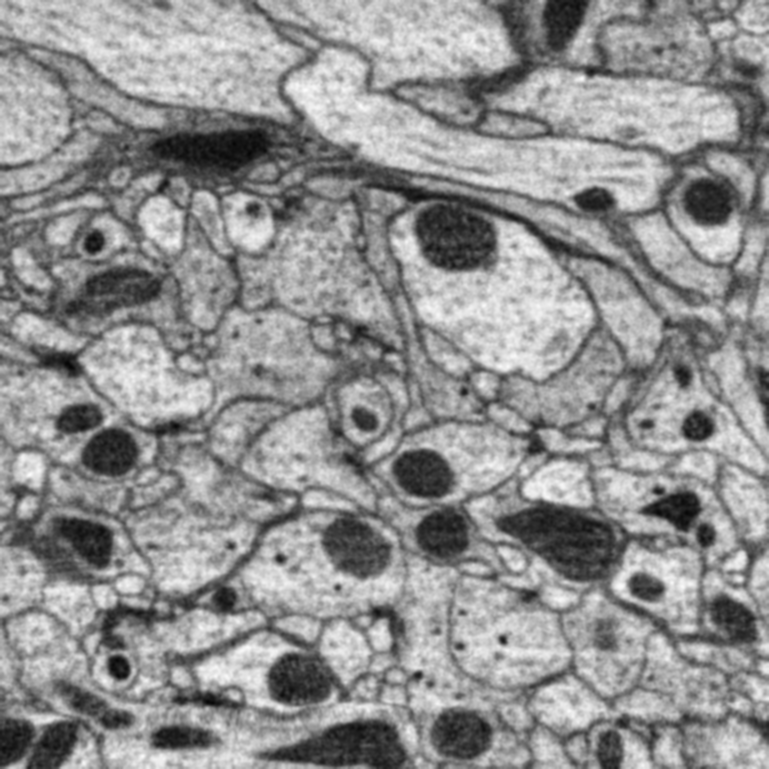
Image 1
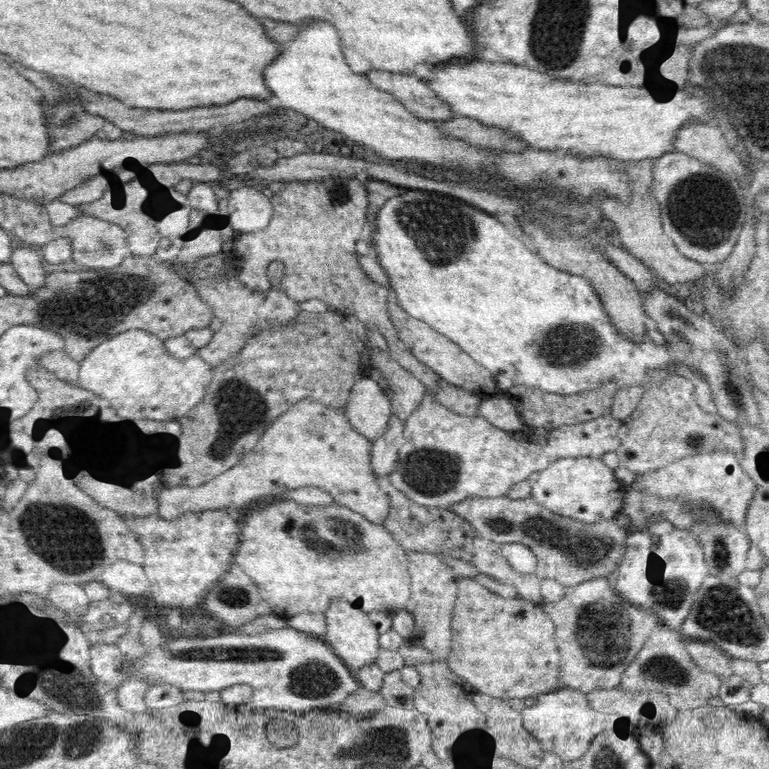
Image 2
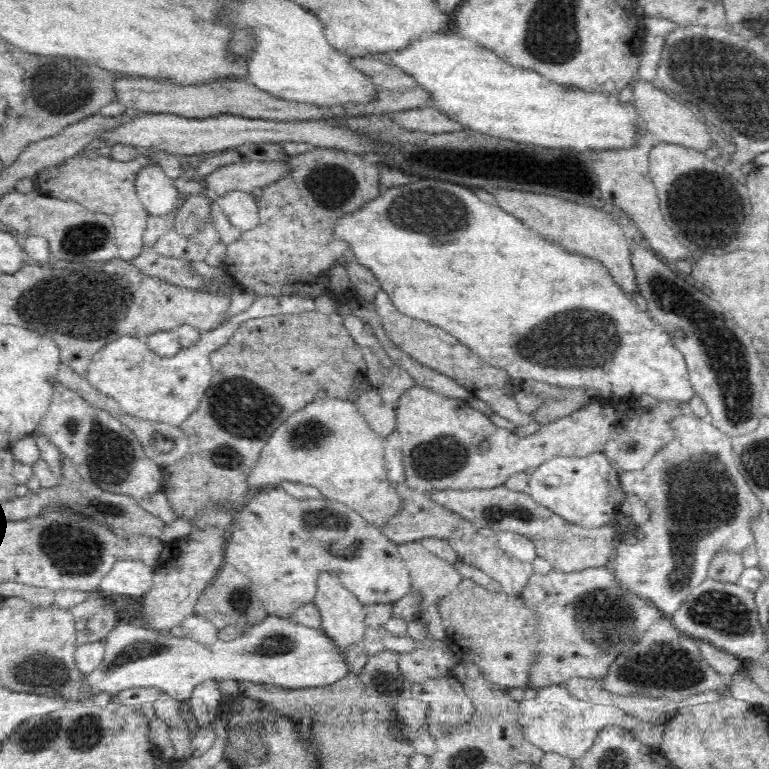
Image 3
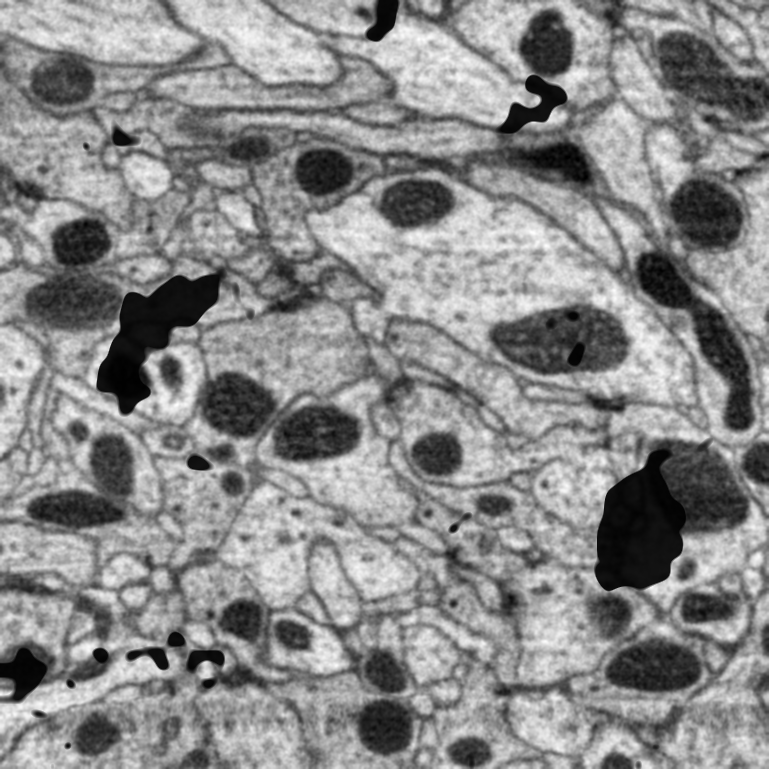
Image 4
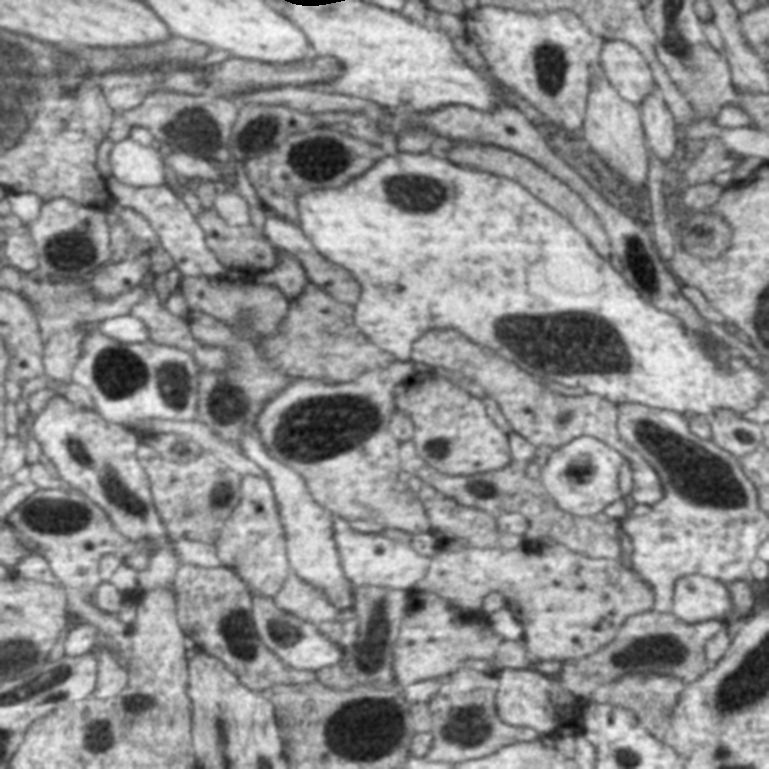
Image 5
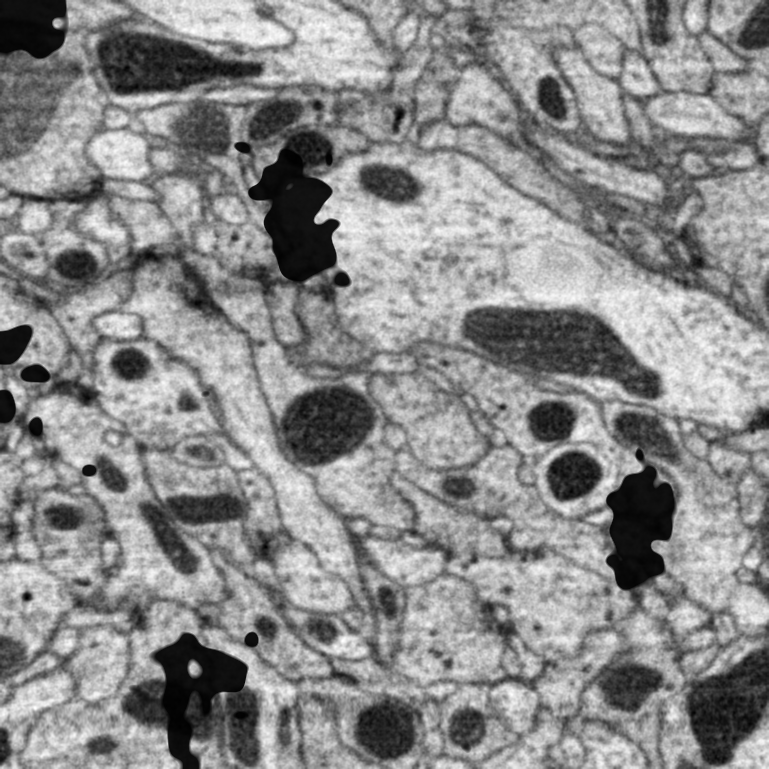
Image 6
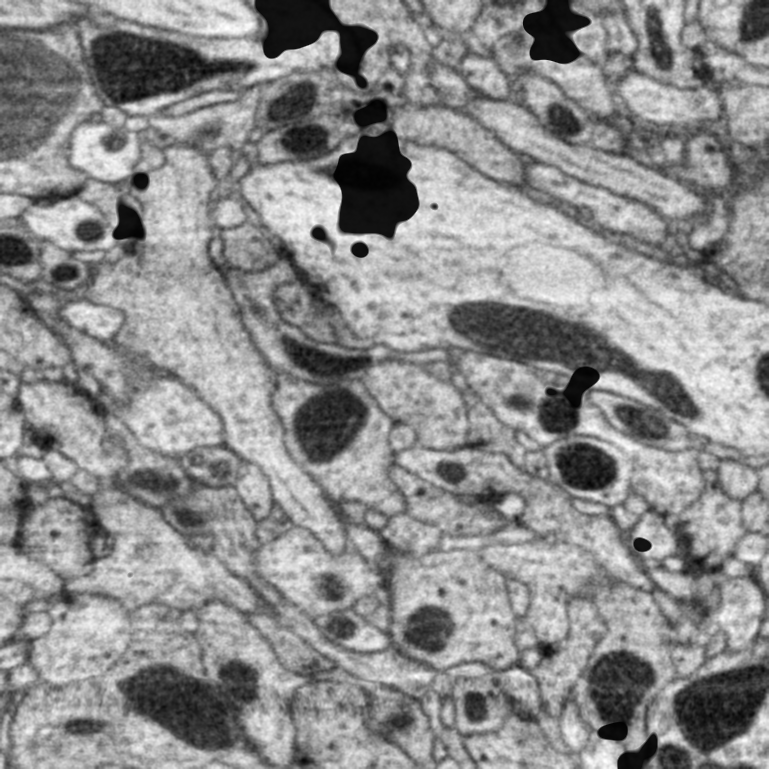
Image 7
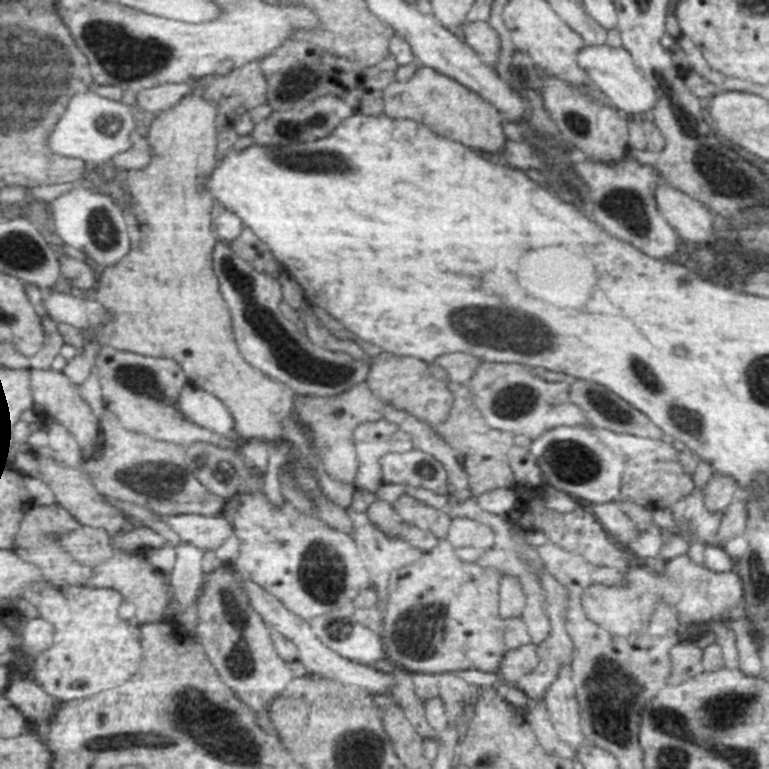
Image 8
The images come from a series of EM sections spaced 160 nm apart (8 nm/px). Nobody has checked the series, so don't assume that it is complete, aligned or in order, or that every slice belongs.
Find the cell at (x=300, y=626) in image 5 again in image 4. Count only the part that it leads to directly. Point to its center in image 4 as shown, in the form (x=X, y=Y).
(x=295, y=642)

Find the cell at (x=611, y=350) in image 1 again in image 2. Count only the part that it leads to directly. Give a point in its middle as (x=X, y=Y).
(x=543, y=410)

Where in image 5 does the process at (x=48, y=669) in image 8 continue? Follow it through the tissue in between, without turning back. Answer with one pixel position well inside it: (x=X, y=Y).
(x=112, y=677)

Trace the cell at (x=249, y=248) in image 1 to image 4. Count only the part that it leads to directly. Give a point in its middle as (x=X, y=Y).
(x=233, y=206)

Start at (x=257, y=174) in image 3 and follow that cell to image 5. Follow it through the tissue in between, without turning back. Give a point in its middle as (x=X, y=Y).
(x=199, y=167)

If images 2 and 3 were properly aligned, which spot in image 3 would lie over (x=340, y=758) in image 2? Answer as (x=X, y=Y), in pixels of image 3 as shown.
(x=325, y=756)

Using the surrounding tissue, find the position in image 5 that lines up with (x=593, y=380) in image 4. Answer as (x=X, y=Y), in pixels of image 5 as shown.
(x=599, y=381)

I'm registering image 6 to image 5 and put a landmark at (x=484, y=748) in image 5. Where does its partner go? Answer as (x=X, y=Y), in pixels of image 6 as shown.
(x=481, y=760)

